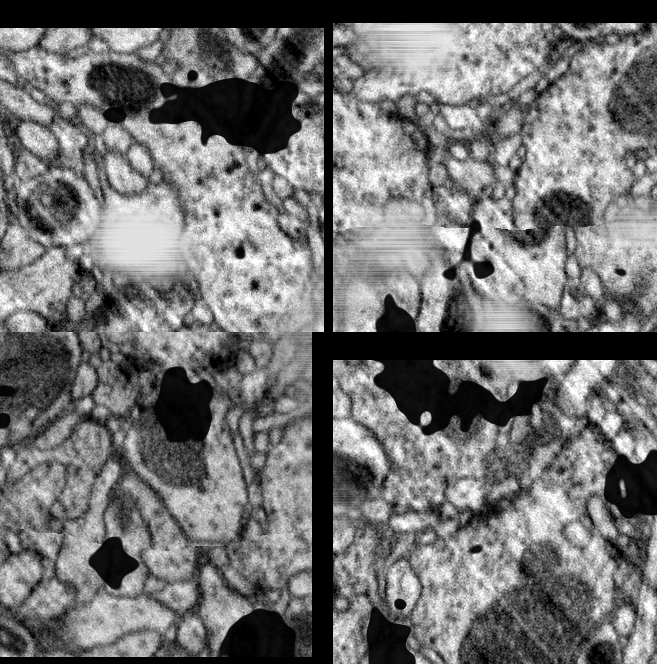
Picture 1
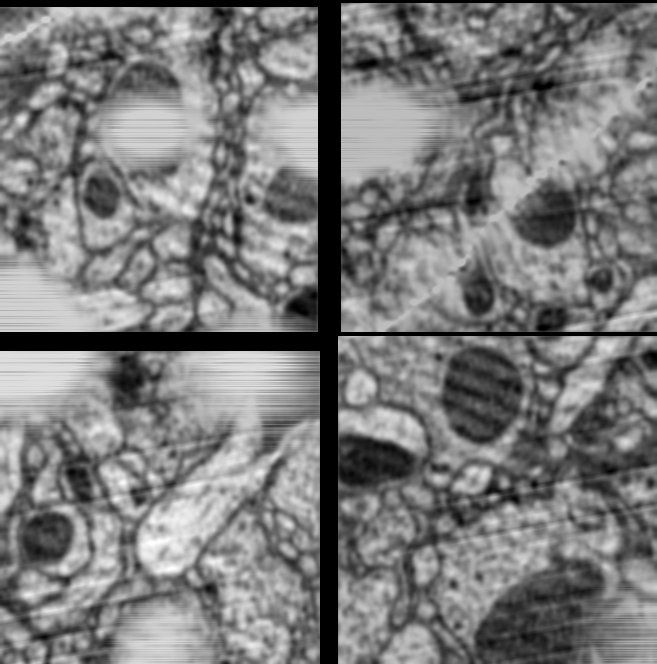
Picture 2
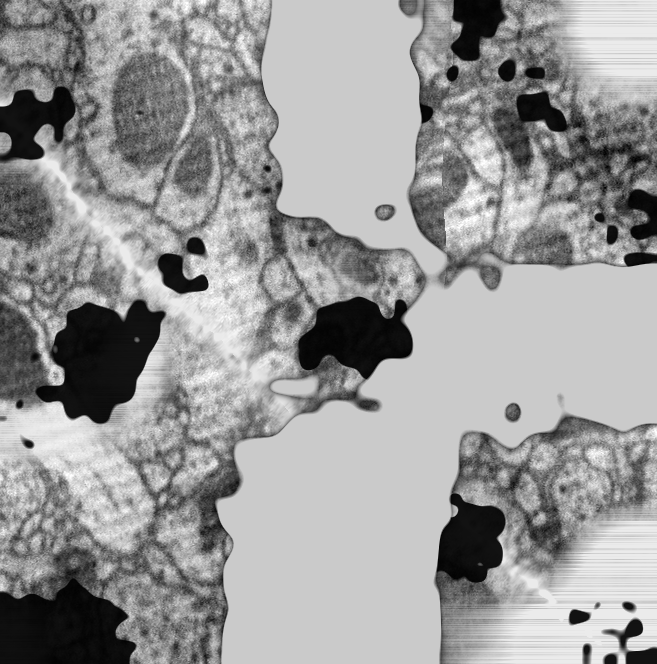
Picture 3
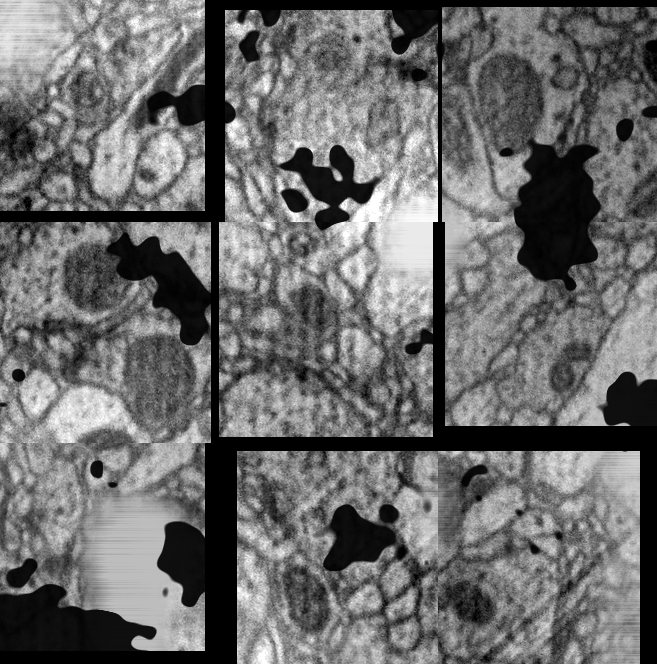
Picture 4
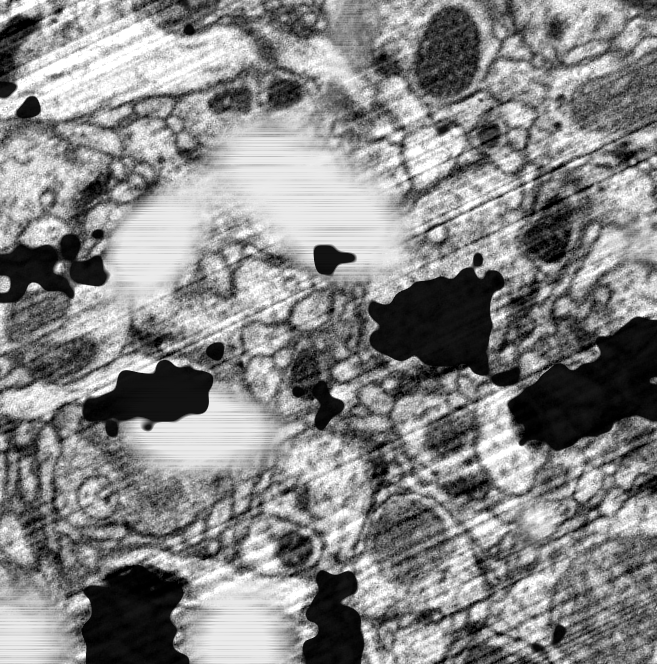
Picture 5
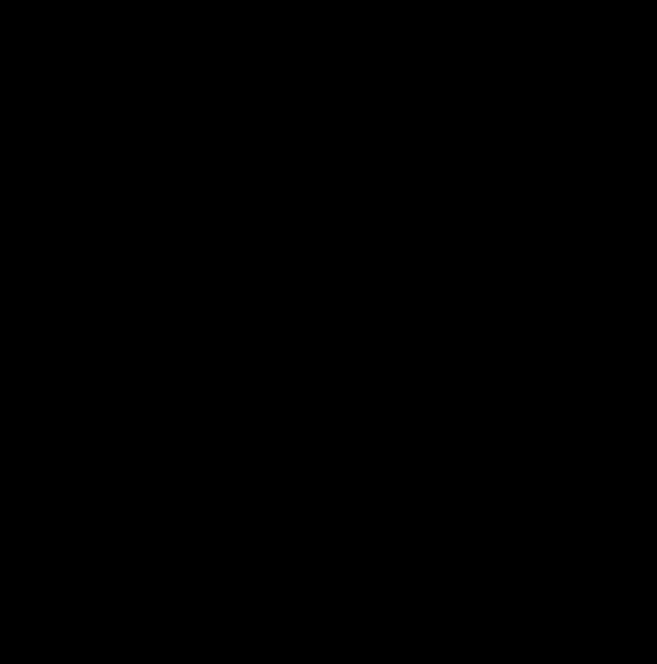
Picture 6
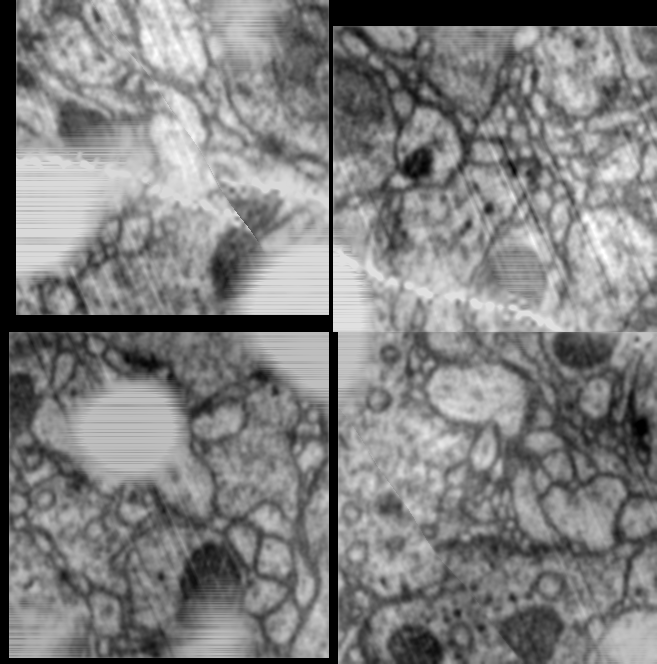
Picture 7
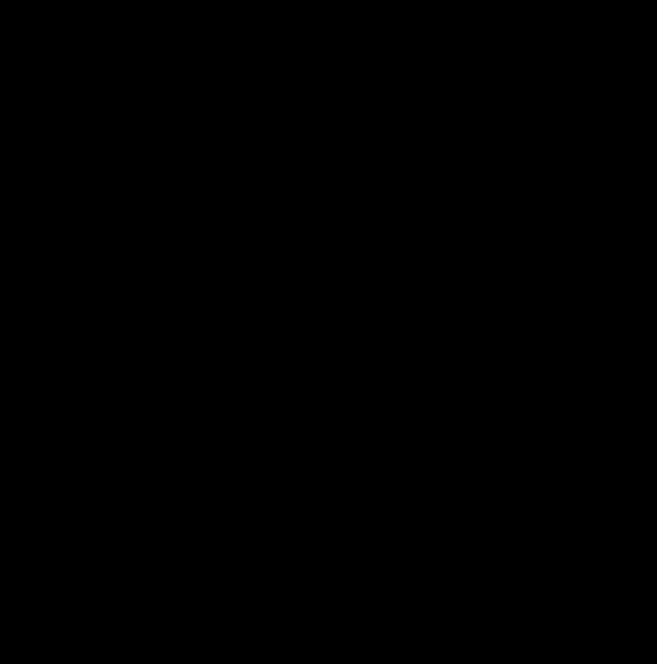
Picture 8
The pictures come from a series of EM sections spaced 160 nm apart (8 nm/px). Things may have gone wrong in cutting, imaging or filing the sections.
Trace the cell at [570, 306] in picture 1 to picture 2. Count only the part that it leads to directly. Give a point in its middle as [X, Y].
[604, 285]

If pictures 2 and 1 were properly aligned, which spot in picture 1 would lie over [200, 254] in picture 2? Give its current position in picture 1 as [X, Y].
[185, 564]

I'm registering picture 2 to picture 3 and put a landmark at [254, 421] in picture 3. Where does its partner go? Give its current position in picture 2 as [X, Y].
[64, 424]

